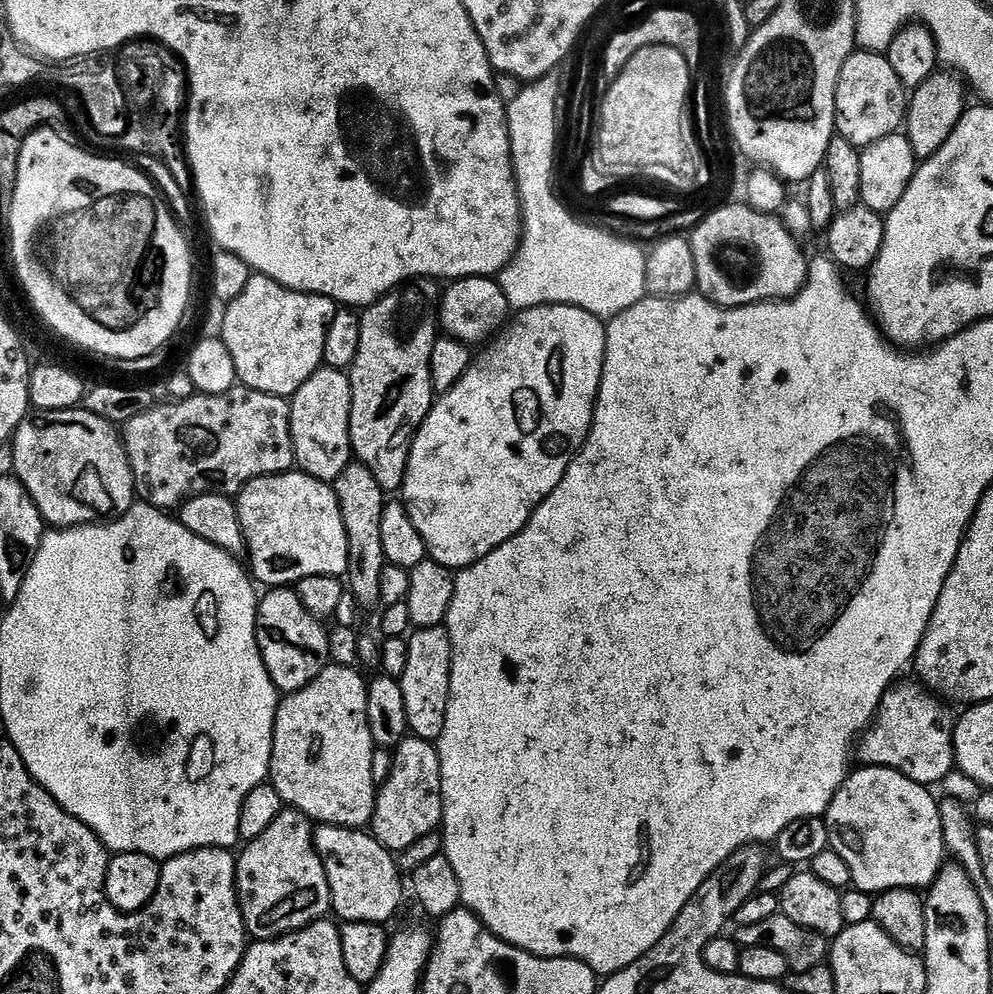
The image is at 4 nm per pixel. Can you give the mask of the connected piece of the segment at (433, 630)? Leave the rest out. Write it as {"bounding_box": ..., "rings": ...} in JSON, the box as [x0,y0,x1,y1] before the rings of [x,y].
{"bounding_box":[399,627,452,742],"rings":[[[427,627],[418,630],[416,628],[407,637],[406,668],[404,675],[399,677],[399,681],[402,686],[402,694],[406,698],[406,714],[411,735],[435,742],[442,734],[442,726],[448,709],[452,647],[447,627]]]}

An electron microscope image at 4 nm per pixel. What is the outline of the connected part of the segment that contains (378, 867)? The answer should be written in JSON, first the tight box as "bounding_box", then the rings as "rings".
{"bounding_box":[314,824,402,925],"rings":[[[322,824],[315,829],[314,839],[330,882],[331,911],[337,912],[344,922],[387,925],[387,920],[400,908],[402,873],[397,857],[364,830]]]}

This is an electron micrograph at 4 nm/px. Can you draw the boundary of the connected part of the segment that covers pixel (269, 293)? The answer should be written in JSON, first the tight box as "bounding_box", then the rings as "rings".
{"bounding_box":[222,274,334,398],"rings":[[[252,274],[245,289],[224,308],[224,312],[222,339],[226,350],[230,350],[230,358],[234,358],[236,378],[243,387],[253,388],[262,394],[291,398],[324,364],[323,346],[326,345],[328,324],[334,313],[334,302],[330,298],[295,292],[283,288],[268,276]]]}

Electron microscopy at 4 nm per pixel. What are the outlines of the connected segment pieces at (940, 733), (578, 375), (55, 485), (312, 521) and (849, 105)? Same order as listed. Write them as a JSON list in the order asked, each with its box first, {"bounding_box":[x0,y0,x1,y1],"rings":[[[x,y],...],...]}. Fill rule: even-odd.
[{"bounding_box":[858,683,955,786],"rings":[[[895,683],[883,696],[882,702],[879,704],[879,710],[876,712],[876,719],[873,720],[859,743],[858,756],[860,752],[863,759],[861,761],[865,765],[896,769],[919,784],[933,786],[932,784],[936,783],[937,785],[955,767],[953,723],[950,720],[948,722],[948,716],[943,708],[945,705],[940,703],[935,695],[932,695],[923,687],[920,687],[920,689],[910,684],[900,683]]]},{"bounding_box":[402,304,608,570],"rings":[[[542,304],[536,308],[517,311],[507,327],[483,349],[485,352],[481,356],[479,353],[473,359],[462,379],[433,403],[432,409],[428,411],[428,417],[420,423],[420,429],[412,438],[412,449],[408,451],[408,465],[404,475],[402,503],[408,509],[418,534],[422,534],[424,545],[428,547],[428,556],[437,564],[449,570],[459,570],[478,562],[483,556],[502,546],[502,542],[514,538],[514,534],[521,532],[538,505],[560,485],[568,469],[568,463],[579,452],[588,431],[592,428],[596,399],[602,382],[607,337],[608,329],[603,319],[574,305]]]},{"bounding_box":[10,406,137,529],"rings":[[[83,406],[29,415],[18,425],[10,441],[11,448],[16,463],[15,479],[32,495],[45,521],[57,529],[118,520],[137,503],[136,479],[117,425],[98,418],[98,414],[90,414]]]},{"bounding_box":[235,470,348,589],"rings":[[[293,470],[284,472],[284,480],[276,476],[259,476],[258,479],[251,480],[235,497],[238,518],[242,522],[242,534],[244,541],[248,543],[246,560],[250,565],[251,575],[261,585],[268,584],[264,586],[274,589],[296,586],[300,580],[311,576],[347,577],[348,539],[338,498],[328,496],[328,491],[332,488],[331,483],[325,488],[316,488],[316,484],[312,484],[312,476],[307,472]]]},{"bounding_box":[836,55,910,149],"rings":[[[887,55],[882,60],[868,60],[868,56],[858,56],[848,64],[848,68],[842,68],[842,74],[838,78],[836,87],[836,132],[846,142],[850,142],[855,148],[865,149],[869,144],[878,142],[878,138],[886,138],[892,132],[901,131],[906,120],[906,109],[910,99],[904,83],[894,74],[894,66],[890,66]]]}]

